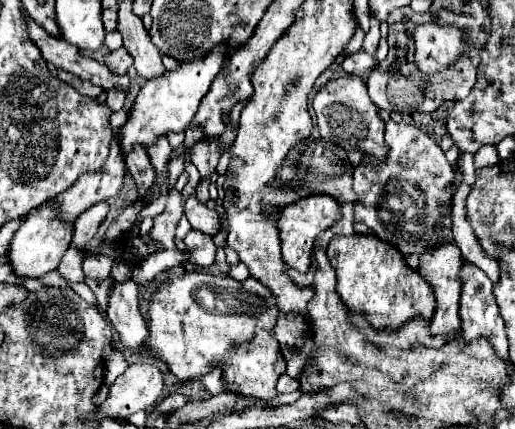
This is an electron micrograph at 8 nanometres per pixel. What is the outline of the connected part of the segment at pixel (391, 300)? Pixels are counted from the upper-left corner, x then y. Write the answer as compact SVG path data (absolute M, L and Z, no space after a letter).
M335 235L327 245L327 257L337 271L337 293L349 311L367 315L367 321L375 329L401 327L405 319L423 315L433 317L435 295L431 285L419 273L407 265L401 251L377 235Z

